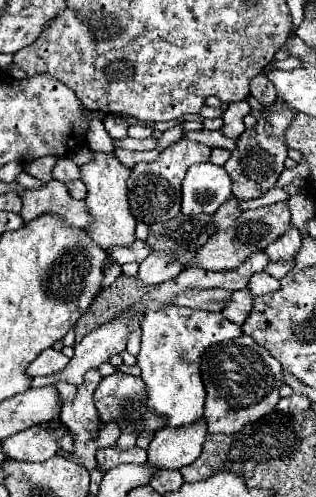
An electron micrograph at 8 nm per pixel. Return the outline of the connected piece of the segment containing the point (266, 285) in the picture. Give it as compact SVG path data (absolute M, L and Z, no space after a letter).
M256 272L250 282L248 282L248 288L252 292L252 296L262 296L262 294L270 294L274 290L278 290L280 282L272 276L268 276L266 272Z

